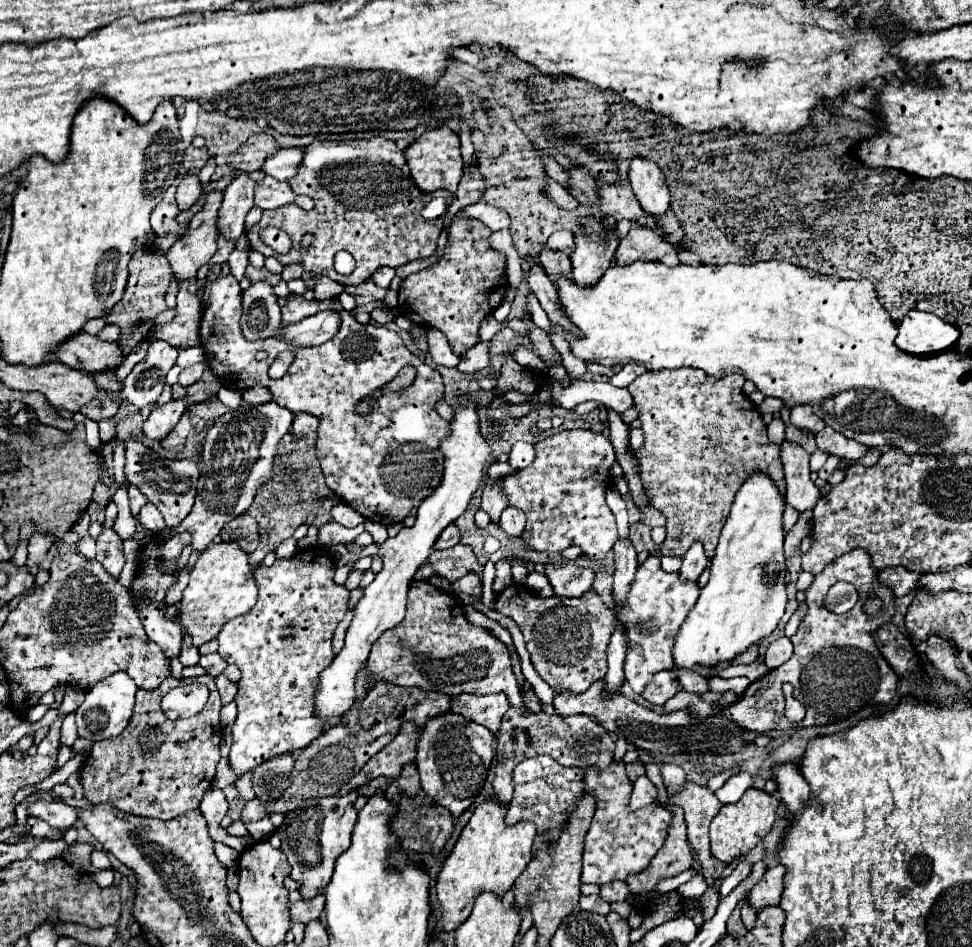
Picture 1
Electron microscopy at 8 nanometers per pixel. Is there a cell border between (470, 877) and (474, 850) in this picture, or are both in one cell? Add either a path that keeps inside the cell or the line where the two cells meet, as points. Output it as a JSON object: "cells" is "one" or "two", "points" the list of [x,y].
{"cells":"one","points":[[466,864]]}

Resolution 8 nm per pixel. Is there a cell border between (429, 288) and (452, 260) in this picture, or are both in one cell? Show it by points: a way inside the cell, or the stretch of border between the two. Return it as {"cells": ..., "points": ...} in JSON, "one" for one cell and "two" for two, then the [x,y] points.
{"cells":"one","points":[[440,276]]}

